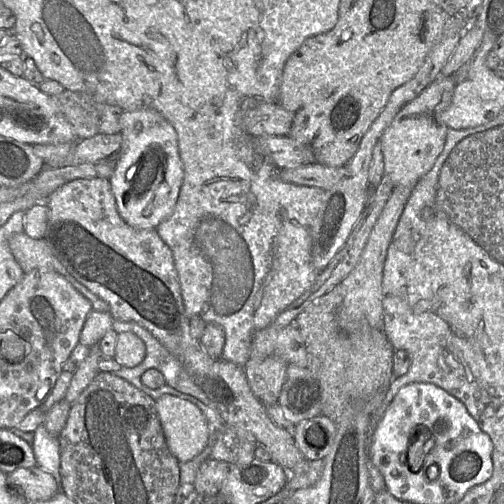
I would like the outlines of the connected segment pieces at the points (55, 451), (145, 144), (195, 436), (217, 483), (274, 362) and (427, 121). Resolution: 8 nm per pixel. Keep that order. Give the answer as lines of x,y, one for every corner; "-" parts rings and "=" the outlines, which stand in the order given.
44,425
38,426
34,431
34,441
32,444
34,456
42,470
51,474
61,489
60,477
60,448
59,438
51,436
=
154,109
123,111
119,117
121,149
109,183
122,219
136,229
155,229
170,216
184,171
173,126
=
171,395
155,400
156,411
170,452
180,463
200,454
208,443
208,429
203,414
193,403
=
211,457
205,460
196,472
194,491
204,497
219,496
222,483
229,473
229,467
230,464
=
276,356
249,359
244,372
248,384
256,398
265,406
278,403
285,381
287,363
=
451,75
435,79
415,99
401,108
381,136
379,143
383,154
385,177
394,185
414,187
433,167
445,144
448,127
442,120
442,114
451,104
455,86
456,82

